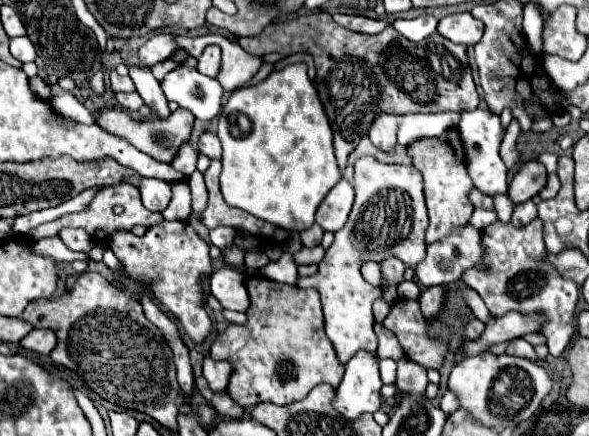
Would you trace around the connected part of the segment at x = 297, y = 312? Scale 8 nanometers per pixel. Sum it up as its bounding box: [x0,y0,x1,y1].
[211,276,343,410]

